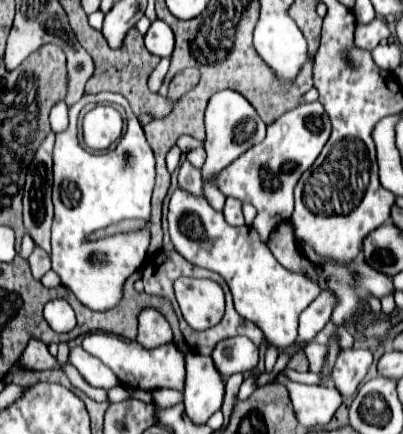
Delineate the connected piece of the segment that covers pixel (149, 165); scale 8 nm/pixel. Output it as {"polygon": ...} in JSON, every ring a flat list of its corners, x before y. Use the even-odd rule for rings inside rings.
{"polygon":[[99,92,85,94,79,102,69,106,69,126,57,134,53,149,53,206,54,218,51,228,52,270,61,276,67,286,87,308,103,312,119,304,123,282,137,272,147,256,149,230,131,234,115,234,95,242,85,242,85,236,93,230,107,228,125,218,147,220,151,216,151,192,155,184,155,158,145,140,143,128,137,116,131,112,127,100,119,94],[85,104,123,104,129,120,127,134,105,152,89,152,77,142,77,116],[59,186,79,186,65,190]]}

